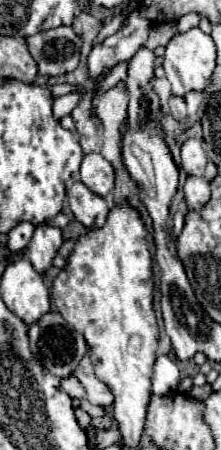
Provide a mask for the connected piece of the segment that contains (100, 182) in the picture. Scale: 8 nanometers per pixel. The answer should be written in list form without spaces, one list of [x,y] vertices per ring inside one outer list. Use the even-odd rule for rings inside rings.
[[[89,153],[83,157],[81,171],[79,171],[79,181],[89,187],[93,193],[107,197],[113,191],[115,183],[115,171],[111,163],[99,155],[99,153]]]

